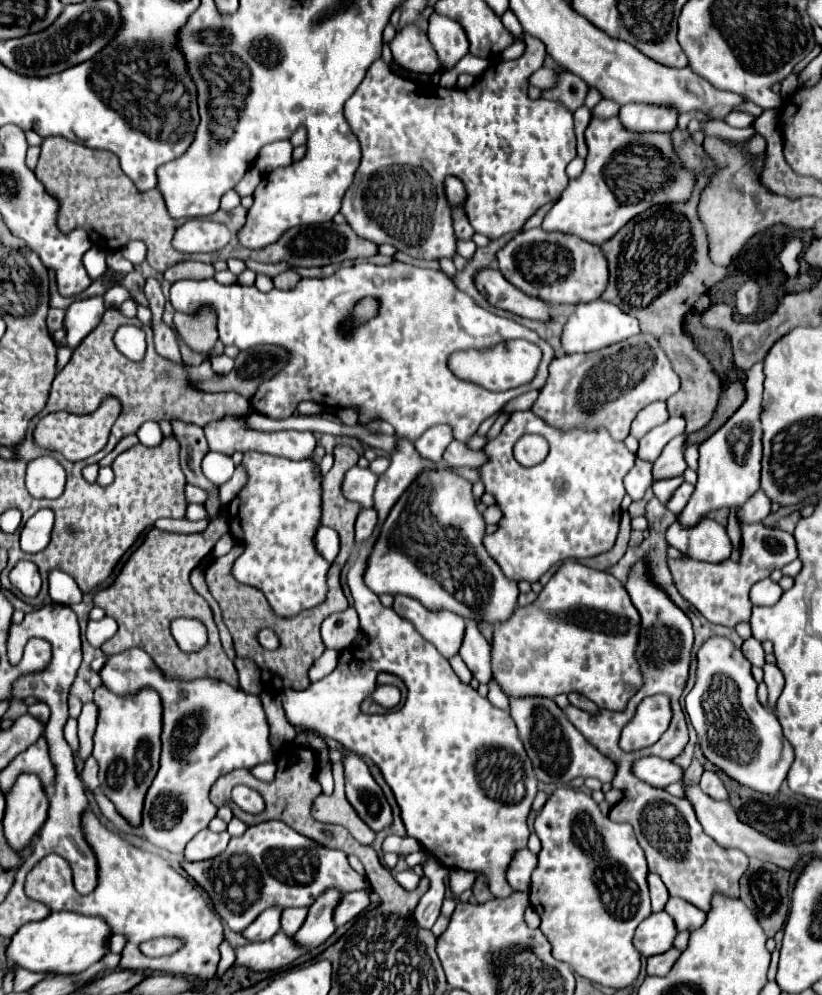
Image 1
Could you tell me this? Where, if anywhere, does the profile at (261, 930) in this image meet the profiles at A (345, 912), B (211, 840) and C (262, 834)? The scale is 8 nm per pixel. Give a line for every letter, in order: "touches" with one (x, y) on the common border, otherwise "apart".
A: apart
B: apart
C: touches (261, 913)

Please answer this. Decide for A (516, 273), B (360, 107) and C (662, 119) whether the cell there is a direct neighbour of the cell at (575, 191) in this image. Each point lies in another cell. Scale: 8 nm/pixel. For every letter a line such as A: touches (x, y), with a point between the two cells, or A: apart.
A: touches (571, 235)
B: touches (563, 190)
C: touches (638, 132)

